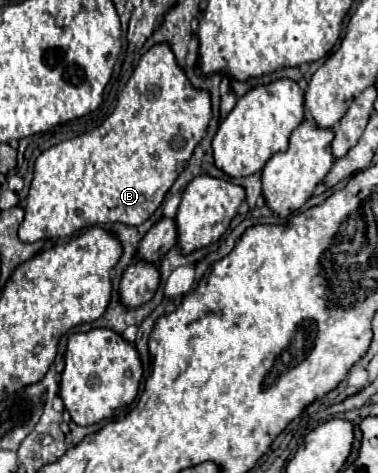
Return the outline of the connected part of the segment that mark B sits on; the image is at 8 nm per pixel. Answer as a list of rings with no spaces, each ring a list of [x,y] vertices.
[[[168,43],[154,45],[142,55],[138,67],[118,97],[116,109],[100,127],[92,129],[92,133],[66,139],[46,149],[36,159],[30,193],[26,197],[24,221],[18,229],[20,241],[34,243],[40,239],[64,239],[86,227],[106,223],[142,225],[160,207],[164,195],[188,165],[194,147],[206,133],[210,117],[210,93],[196,91],[190,85],[184,71],[176,65]]]

